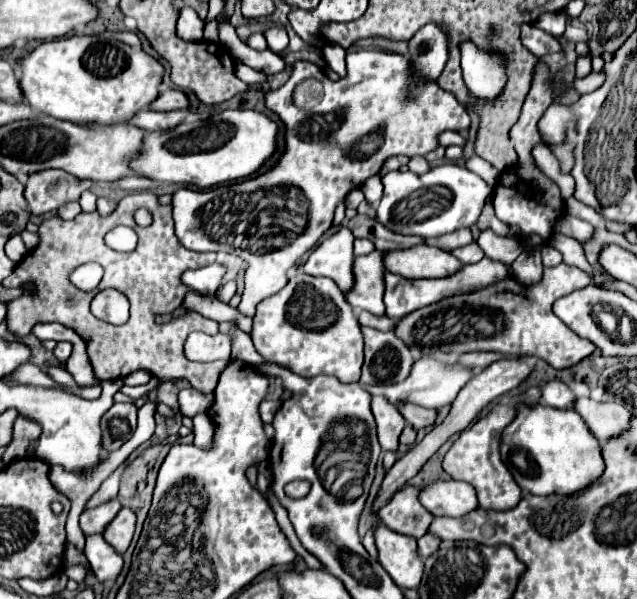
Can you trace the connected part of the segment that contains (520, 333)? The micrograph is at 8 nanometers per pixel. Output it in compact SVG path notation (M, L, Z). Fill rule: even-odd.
M508 278L496 286L462 294L458 298L444 298L444 302L420 308L414 314L402 318L394 332L414 350L424 346L434 346L442 352L454 354L492 350L510 356L536 356L546 360L552 368L564 370L582 362L596 350L596 346L590 340L580 338L552 312L556 298L558 284L552 280L542 280L534 286L522 286L514 278Z

